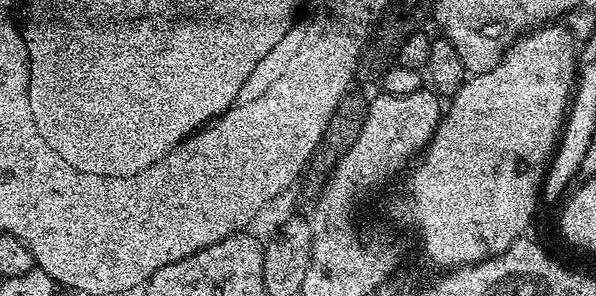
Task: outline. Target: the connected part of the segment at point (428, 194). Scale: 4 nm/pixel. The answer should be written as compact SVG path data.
M548 23L543 27L533 28L523 35L517 36L504 51L504 57L492 68L489 73L478 73L469 76L451 100L446 112L440 118L440 124L436 126L436 133L428 143L428 148L423 154L420 166L416 169L416 174L412 177L412 193L420 200L420 211L418 217L418 229L421 234L432 229L432 245L422 245L423 252L429 258L436 253L448 253L448 267L459 267L462 265L475 265L478 261L484 261L488 257L497 257L504 253L520 237L525 236L524 225L532 221L532 216L536 213L536 200L542 197L542 186L545 183L545 166L549 164L554 152L554 146L562 132L565 124L566 114L569 111L570 98L574 92L574 82L577 80L577 56L578 49L574 44L574 38L567 28L560 29L556 23Z

